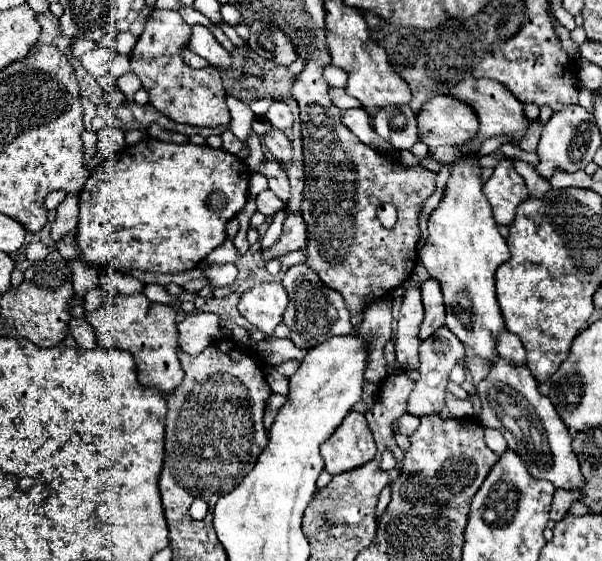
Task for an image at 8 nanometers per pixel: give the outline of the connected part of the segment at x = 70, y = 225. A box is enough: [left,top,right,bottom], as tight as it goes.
[50,193,78,241]

